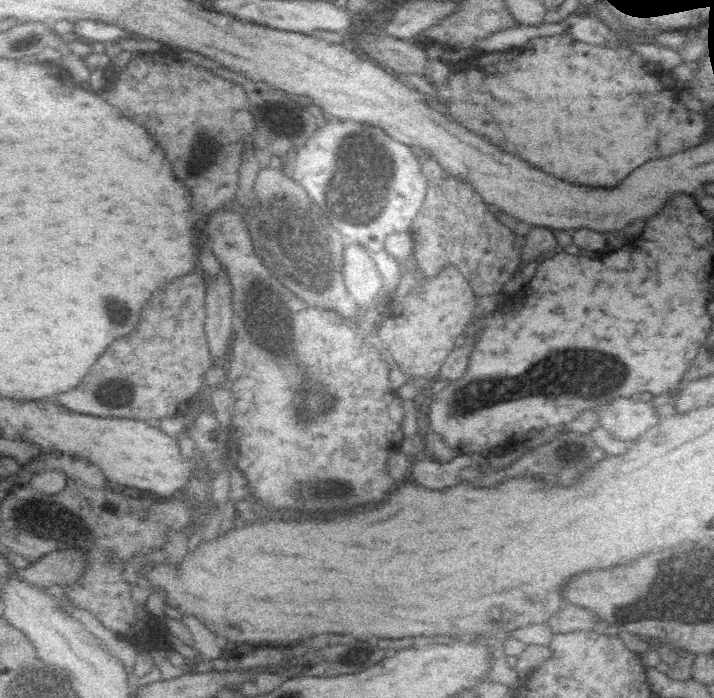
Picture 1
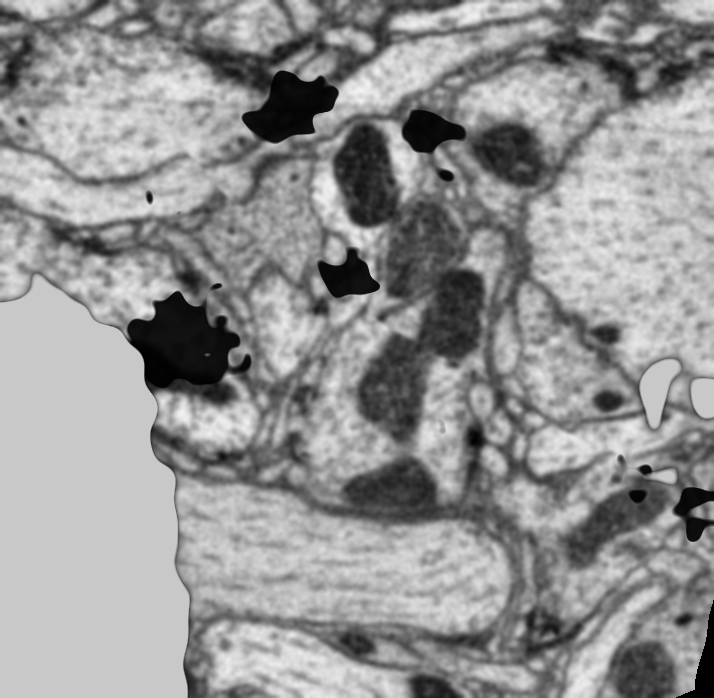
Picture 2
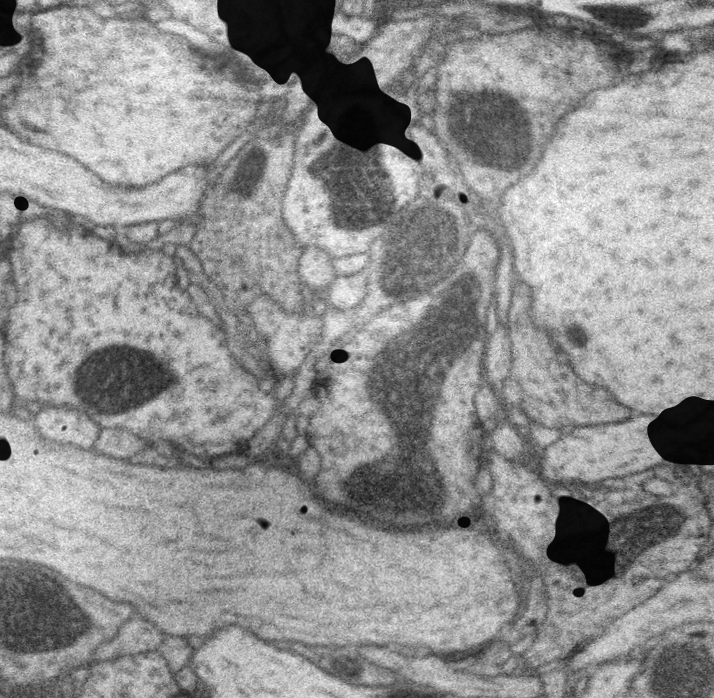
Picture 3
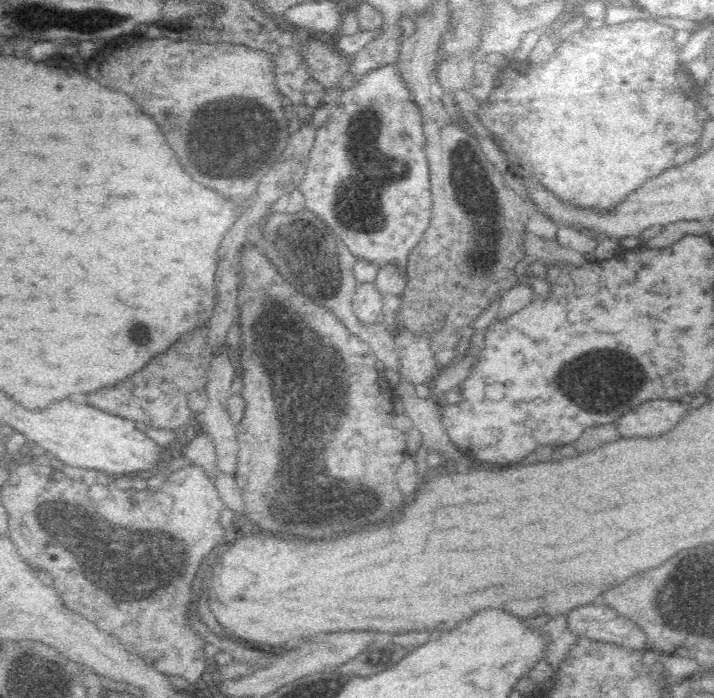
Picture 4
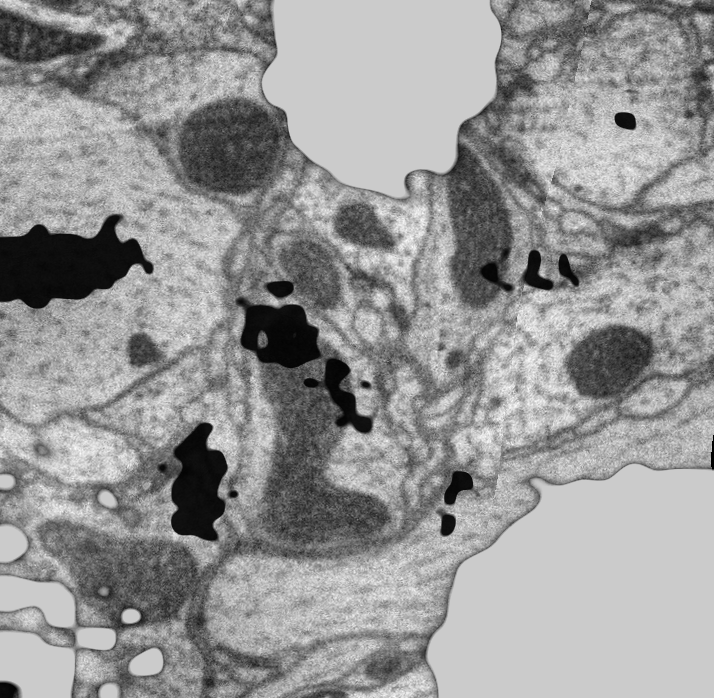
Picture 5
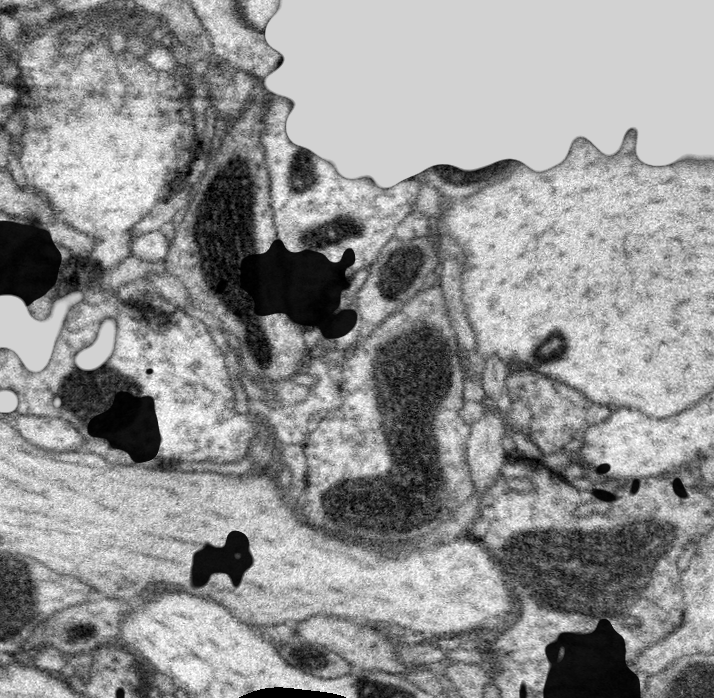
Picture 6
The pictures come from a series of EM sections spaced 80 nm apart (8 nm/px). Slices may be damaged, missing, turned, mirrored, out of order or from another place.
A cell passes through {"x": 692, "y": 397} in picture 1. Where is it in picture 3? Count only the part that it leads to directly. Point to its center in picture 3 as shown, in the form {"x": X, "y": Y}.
{"x": 0, "y": 297}

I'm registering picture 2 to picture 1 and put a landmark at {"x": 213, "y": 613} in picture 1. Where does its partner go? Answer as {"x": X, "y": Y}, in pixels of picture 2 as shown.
{"x": 501, "y": 603}

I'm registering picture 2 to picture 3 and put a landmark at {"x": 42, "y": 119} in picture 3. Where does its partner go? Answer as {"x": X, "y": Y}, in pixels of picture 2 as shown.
{"x": 21, "y": 121}

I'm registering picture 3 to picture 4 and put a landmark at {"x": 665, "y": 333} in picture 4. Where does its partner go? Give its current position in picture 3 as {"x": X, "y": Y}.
{"x": 57, "y": 331}

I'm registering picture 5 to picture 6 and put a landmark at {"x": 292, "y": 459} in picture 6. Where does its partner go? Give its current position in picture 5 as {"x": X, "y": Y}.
{"x": 424, "y": 479}

